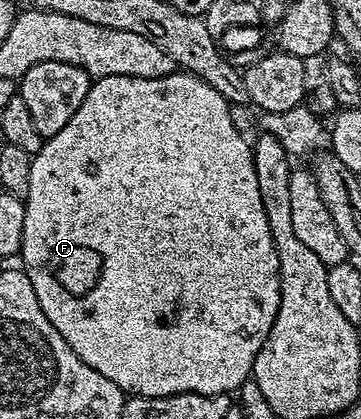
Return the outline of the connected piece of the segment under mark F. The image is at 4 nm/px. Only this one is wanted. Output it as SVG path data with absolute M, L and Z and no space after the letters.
M175 70L172 74L161 76L160 78L136 78L135 76L100 76L91 83L88 94L84 102L80 102L80 110L68 118L68 126L60 130L55 136L49 137L43 143L39 152L33 153L32 162L32 182L28 186L28 194L25 196L26 213L24 214L24 242L20 253L21 267L24 269L26 277L32 282L32 290L36 290L36 298L40 298L40 310L60 330L60 338L72 346L72 350L92 370L104 374L108 382L116 382L116 386L121 388L123 393L135 396L175 396L181 392L195 392L201 396L224 396L234 394L241 389L245 380L251 379L256 354L262 352L264 342L269 338L272 326L276 322L276 314L280 310L282 295L280 294L280 258L276 254L276 246L272 238L272 230L268 226L268 214L264 214L264 202L260 198L260 182L258 181L258 171L254 165L254 150L251 141L236 130L232 122L230 113L231 105L221 94L208 82L204 82L198 76L191 76L185 70Z

